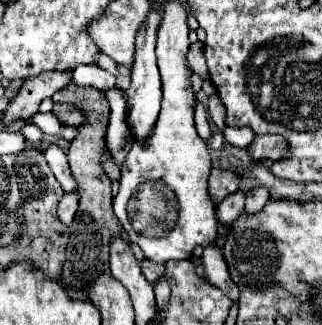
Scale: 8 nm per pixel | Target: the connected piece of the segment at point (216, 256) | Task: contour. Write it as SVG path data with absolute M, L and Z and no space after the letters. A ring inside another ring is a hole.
M209 243L203 251L203 269L205 269L205 279L221 289L231 301L239 299L239 291L235 283L229 279L229 267L227 261L223 261L223 251L217 247L217 243Z

